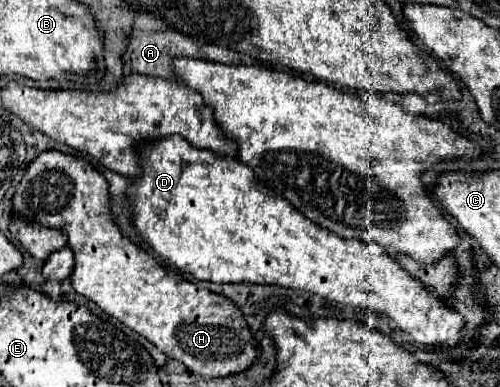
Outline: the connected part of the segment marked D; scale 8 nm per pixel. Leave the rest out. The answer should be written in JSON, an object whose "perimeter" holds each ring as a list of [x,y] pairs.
{"perimeter":[[[167,136],[165,140],[143,148],[141,166],[141,176],[135,178],[129,188],[135,228],[155,252],[171,260],[179,270],[191,272],[197,280],[219,284],[275,284],[305,290],[337,304],[387,314],[415,342],[439,348],[455,348],[461,344],[465,318],[433,296],[427,286],[401,268],[385,248],[375,242],[335,236],[335,232],[311,222],[291,202],[267,188],[253,170],[239,160],[221,158],[209,150],[193,148],[181,136]]]}

